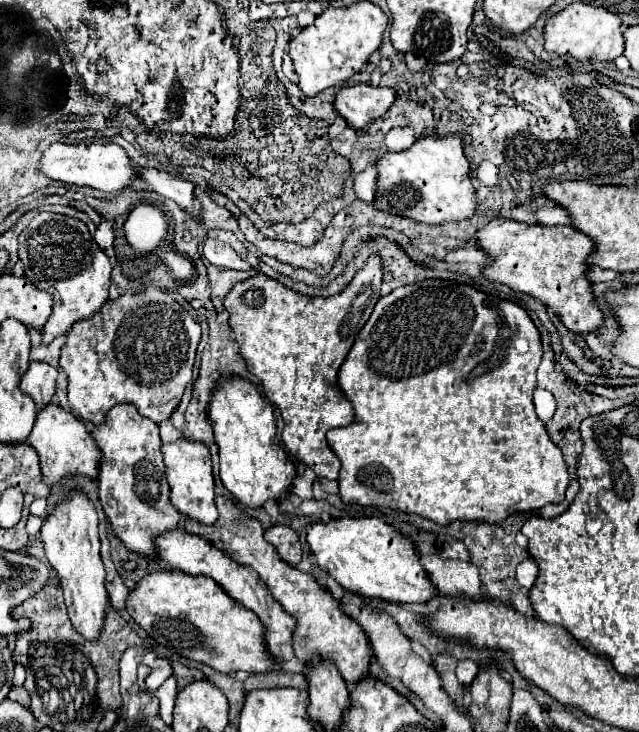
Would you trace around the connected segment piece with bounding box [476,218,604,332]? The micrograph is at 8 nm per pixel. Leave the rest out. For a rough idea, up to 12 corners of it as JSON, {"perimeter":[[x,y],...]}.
{"perimeter":[[494,218],[488,280],[552,306],[572,332],[604,316],[590,236]]}

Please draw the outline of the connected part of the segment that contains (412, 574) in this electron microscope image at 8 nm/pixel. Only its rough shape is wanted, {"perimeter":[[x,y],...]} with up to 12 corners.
{"perimeter":[[382,518],[312,524],[322,570],[366,598],[438,594],[414,542]]}

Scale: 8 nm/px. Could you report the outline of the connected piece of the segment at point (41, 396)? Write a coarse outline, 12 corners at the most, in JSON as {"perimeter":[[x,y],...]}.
{"perimeter":[[32,360],[20,390],[36,406],[46,406],[56,392],[58,370]]}

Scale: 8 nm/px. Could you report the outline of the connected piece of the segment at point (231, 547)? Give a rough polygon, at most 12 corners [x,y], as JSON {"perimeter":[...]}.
{"perimeter":[[230,498],[214,526],[186,520],[250,566],[296,618],[302,664],[330,660],[348,686],[368,678],[360,624],[312,574],[290,568]]}

